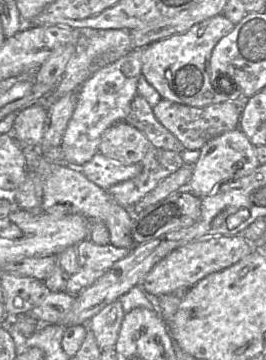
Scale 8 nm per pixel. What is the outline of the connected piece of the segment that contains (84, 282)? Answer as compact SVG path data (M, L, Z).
M89 238L76 245L79 270L70 275L65 292L76 296L91 286L118 260L126 257L131 249L116 247L111 243L98 245Z

